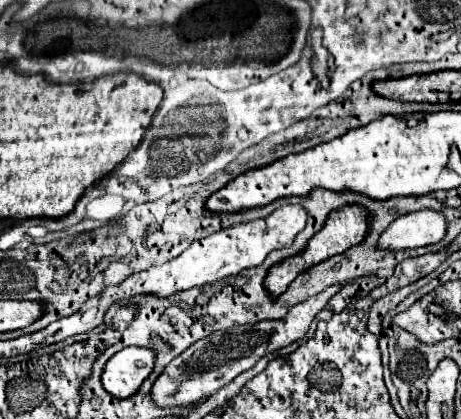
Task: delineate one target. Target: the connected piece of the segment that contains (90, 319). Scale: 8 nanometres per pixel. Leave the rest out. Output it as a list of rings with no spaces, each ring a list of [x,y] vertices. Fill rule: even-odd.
[[[283,205],[279,209],[275,209],[269,217],[265,219],[255,219],[249,223],[237,223],[229,229],[221,229],[209,237],[197,239],[187,251],[183,251],[179,257],[159,265],[159,267],[151,267],[147,271],[139,271],[133,273],[125,283],[115,285],[115,287],[107,287],[101,295],[89,299],[83,307],[81,307],[81,333],[95,329],[103,323],[103,315],[105,311],[123,299],[131,299],[135,295],[155,295],[155,297],[171,297],[179,291],[197,287],[197,285],[205,285],[205,283],[215,283],[219,279],[225,279],[229,275],[237,275],[243,269],[249,267],[257,267],[265,261],[265,257],[273,251],[273,249],[283,249],[289,247],[295,239],[295,235],[305,227],[307,221],[307,213],[301,205]]]

